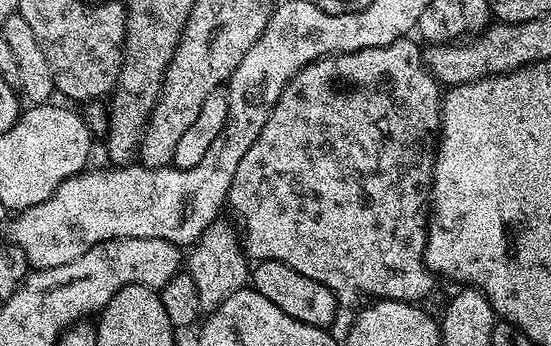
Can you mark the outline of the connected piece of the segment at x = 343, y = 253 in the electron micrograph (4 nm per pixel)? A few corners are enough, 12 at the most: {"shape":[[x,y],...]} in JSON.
{"shape":[[298,71],[227,194],[252,260],[418,304],[444,92]]}

